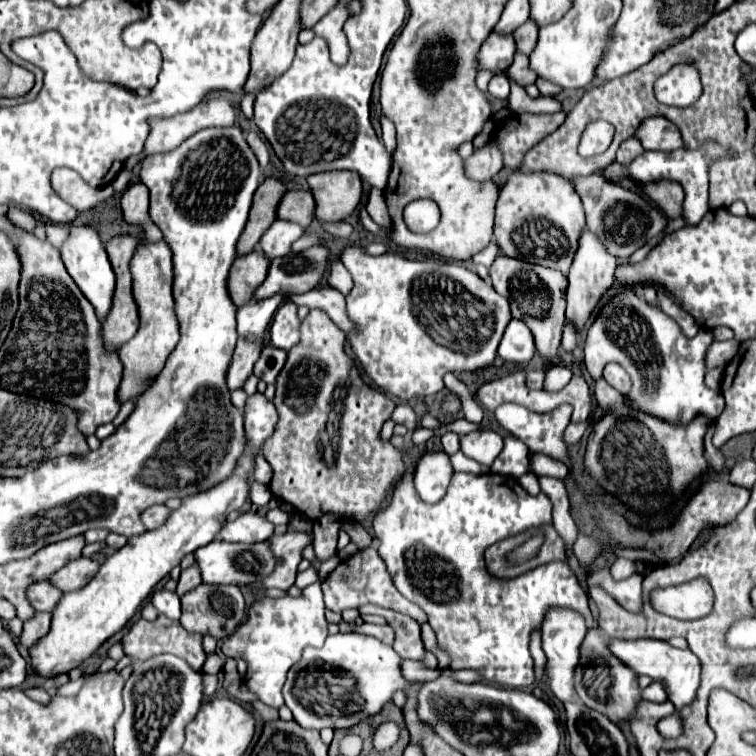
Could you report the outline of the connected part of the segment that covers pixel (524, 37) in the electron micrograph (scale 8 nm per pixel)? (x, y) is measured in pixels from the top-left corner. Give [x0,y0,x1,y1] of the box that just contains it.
[512,21,538,55]

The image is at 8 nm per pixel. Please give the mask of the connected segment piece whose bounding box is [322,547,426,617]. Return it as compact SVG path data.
M374 547L360 549L358 553L354 553L346 561L342 561L332 571L332 575L322 579L322 593L324 593L326 609L336 611L336 613L342 613L344 609L350 609L350 607L362 607L366 603L374 603L374 605L380 605L386 609L402 611L404 615L410 615L410 617L426 617L426 613L416 603L406 601L400 595L400 591L394 587L390 573L388 573L382 557L378 555L378 551Z

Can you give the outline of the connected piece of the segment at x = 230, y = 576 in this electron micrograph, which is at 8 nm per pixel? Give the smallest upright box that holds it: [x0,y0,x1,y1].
[196,539,278,585]

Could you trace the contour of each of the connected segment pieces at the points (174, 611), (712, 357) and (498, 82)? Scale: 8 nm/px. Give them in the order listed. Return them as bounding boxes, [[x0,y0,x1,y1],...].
[[152,589,180,619],[706,339,738,369],[488,73,510,101]]

